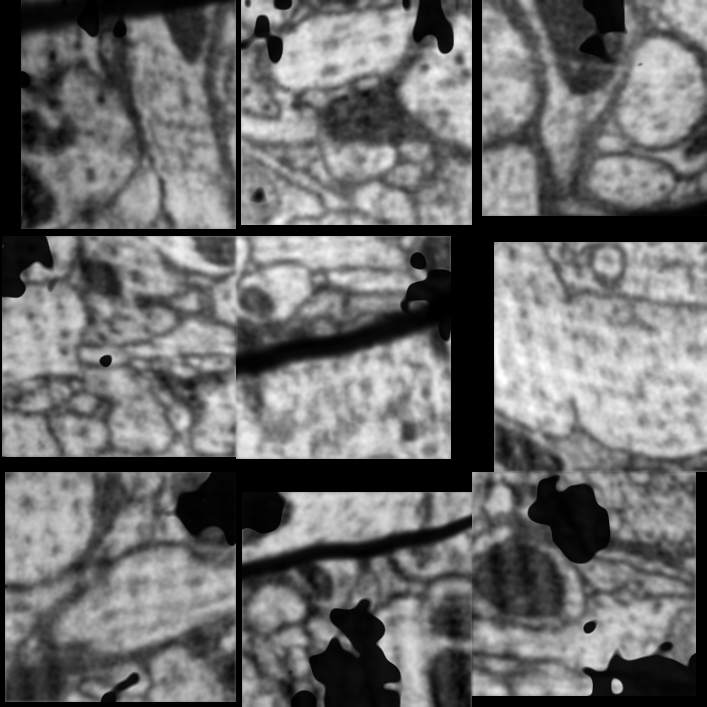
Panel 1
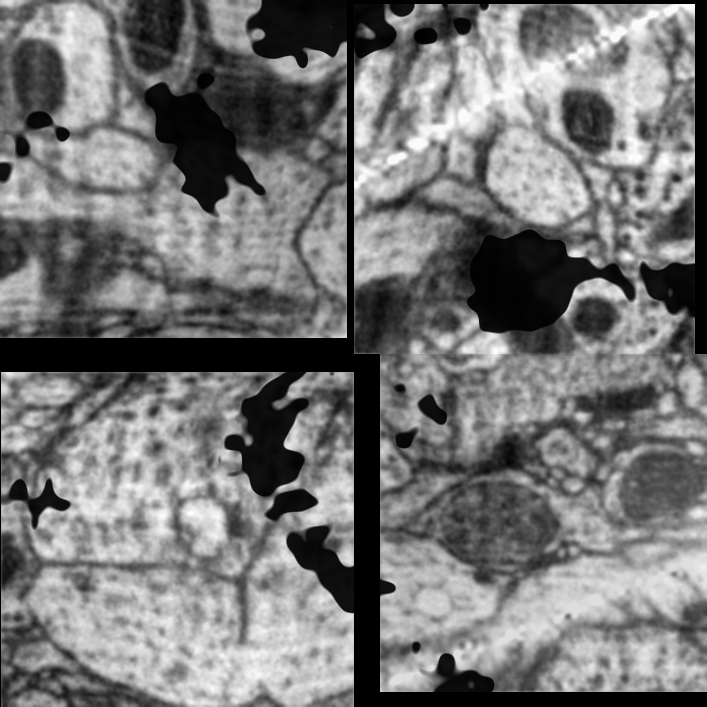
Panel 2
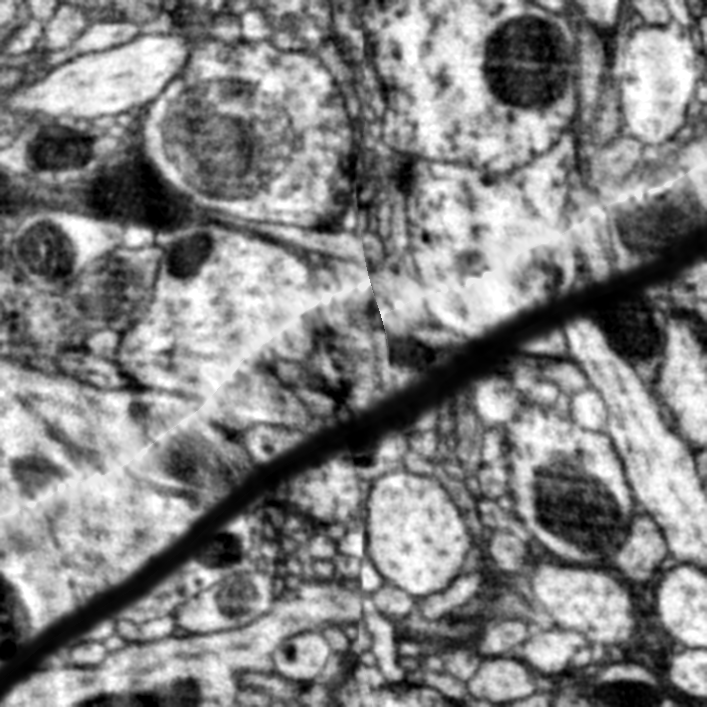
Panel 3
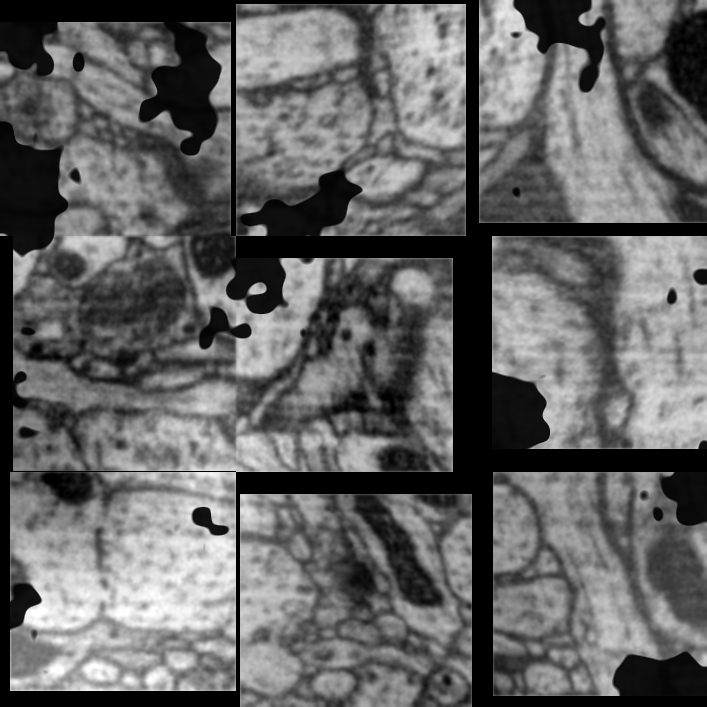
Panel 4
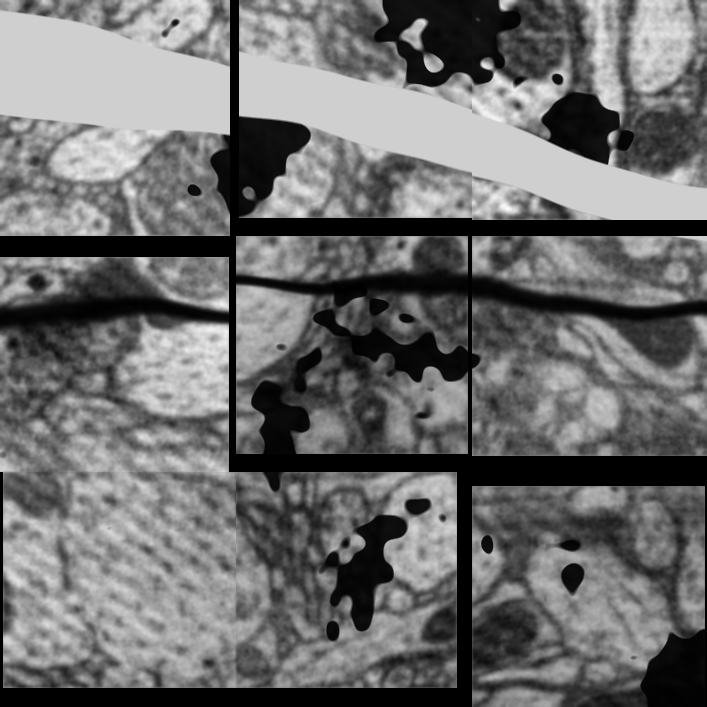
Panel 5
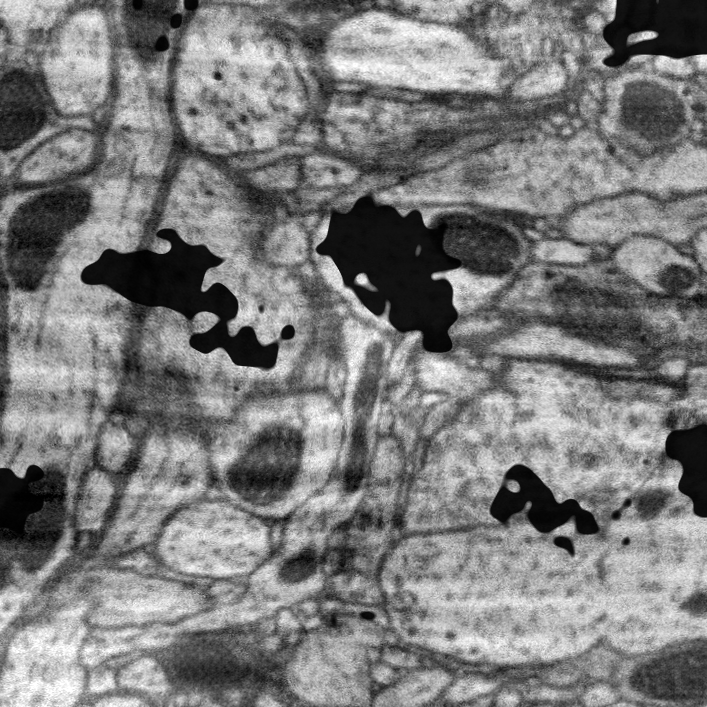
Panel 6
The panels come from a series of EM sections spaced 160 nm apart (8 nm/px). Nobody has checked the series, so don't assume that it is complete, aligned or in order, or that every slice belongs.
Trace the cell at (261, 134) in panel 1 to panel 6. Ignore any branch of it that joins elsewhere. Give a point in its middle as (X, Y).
(548, 76)

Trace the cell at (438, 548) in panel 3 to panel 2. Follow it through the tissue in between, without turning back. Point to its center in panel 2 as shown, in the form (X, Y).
(537, 178)

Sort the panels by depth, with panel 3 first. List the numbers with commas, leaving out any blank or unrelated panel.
3, 5, 4, 6, 1, 2

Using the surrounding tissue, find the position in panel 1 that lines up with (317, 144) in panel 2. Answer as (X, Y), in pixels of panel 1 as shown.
(403, 141)

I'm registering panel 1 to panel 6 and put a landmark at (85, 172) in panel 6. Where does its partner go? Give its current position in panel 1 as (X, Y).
(606, 197)

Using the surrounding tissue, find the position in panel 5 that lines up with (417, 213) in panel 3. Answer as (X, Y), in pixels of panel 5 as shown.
(400, 212)

